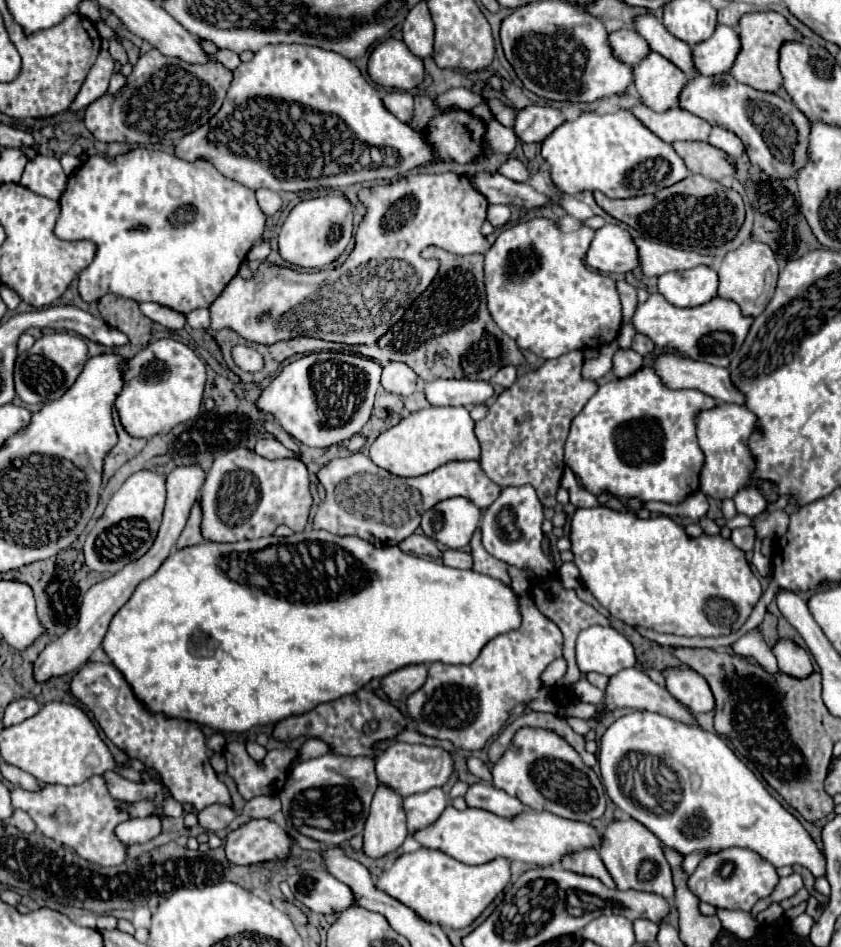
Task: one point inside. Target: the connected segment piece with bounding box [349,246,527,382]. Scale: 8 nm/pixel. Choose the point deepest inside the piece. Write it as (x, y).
(447, 332)

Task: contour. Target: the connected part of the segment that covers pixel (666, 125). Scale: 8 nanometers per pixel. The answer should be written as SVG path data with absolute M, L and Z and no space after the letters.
M639 104L633 108L633 114L663 142L673 144L677 140L683 142L697 142L707 140L711 132L711 124L703 118L685 112L683 108L671 108L667 112L653 112L645 104Z

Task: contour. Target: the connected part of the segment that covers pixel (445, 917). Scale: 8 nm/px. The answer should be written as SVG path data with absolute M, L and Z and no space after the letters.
M421 848L399 856L393 866L379 876L377 888L399 902L413 900L413 910L429 922L445 924L447 928L467 928L511 880L509 864L509 860L497 858L489 864L469 866L447 856L445 852Z

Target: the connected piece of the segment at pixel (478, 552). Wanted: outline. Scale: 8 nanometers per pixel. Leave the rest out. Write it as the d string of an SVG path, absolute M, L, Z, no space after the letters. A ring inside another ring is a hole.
M479 530L473 534L473 540L471 540L471 548L473 548L473 560L475 560L475 566L473 570L481 572L481 574L487 574L487 576L493 576L505 584L509 584L509 576L507 576L507 564L493 558L483 546L481 546L481 534Z

